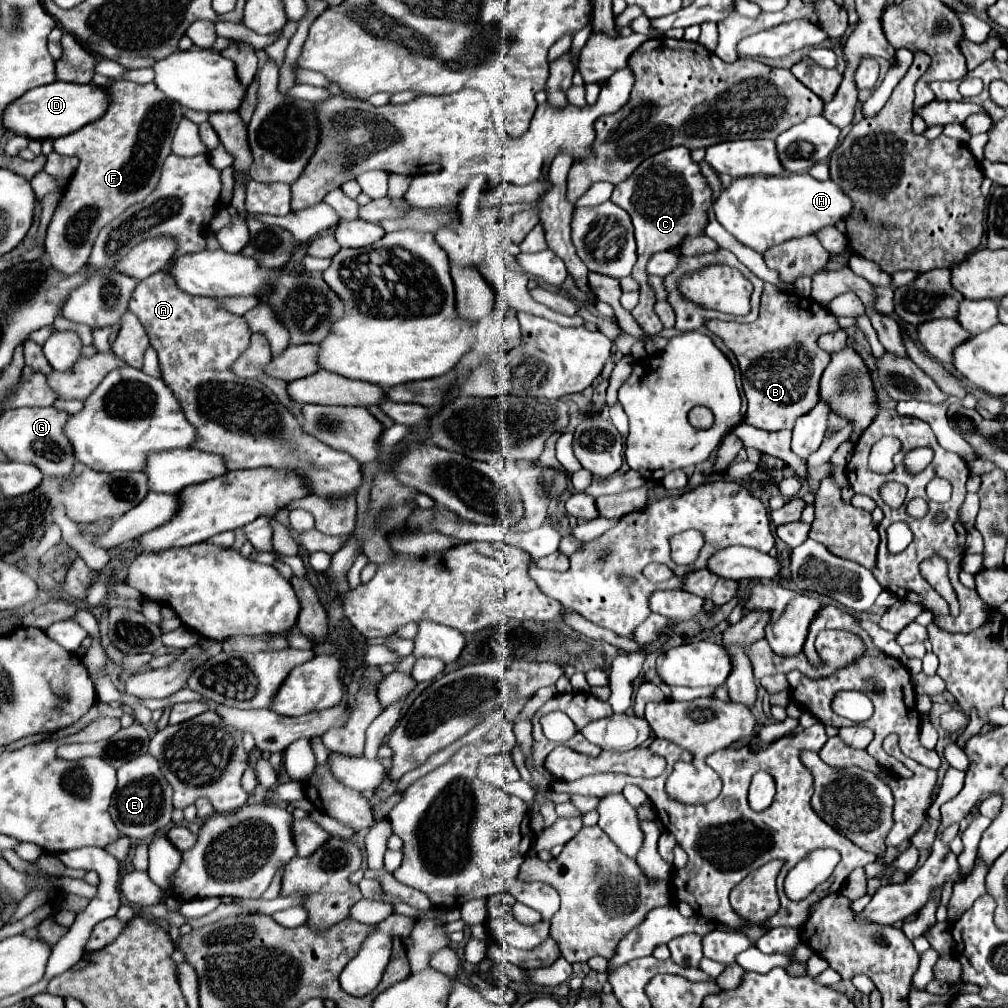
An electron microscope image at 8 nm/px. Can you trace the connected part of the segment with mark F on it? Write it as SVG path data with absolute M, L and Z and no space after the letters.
M115 81L109 87L109 95L111 95L111 105L99 121L89 123L89 125L81 127L79 131L73 131L73 133L63 135L53 141L53 147L57 153L79 157L79 167L73 173L73 177L69 179L69 185L67 185L59 205L55 207L55 213L51 217L51 223L49 223L47 235L45 235L45 251L47 251L53 267L57 267L57 271L65 271L65 275L77 273L87 263L87 259L91 255L91 245L93 245L97 233L101 231L101 227L111 223L117 217L117 213L125 211L133 203L143 201L157 187L163 161L171 153L173 133L175 133L179 121L183 119L181 105L167 99L155 87L155 83L139 85L133 81Z

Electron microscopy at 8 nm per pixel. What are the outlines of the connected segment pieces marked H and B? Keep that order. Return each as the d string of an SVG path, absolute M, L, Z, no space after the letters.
M795 173L789 177L739 177L713 203L717 221L743 245L757 253L783 243L793 237L815 235L827 225L837 225L849 219L853 201L841 191L837 183L817 181L809 173Z
M767 285L761 295L757 321L737 323L713 319L705 321L705 327L721 337L737 357L747 397L745 423L763 431L793 429L795 419L819 403L819 381L831 355L817 347L817 339L823 333L837 331L839 325L817 301L781 293Z

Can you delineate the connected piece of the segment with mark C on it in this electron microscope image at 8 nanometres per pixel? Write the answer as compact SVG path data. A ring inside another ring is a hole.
M671 147L669 151L661 151L645 159L633 171L633 175L627 177L627 181L617 183L611 195L611 201L629 213L633 227L635 227L637 263L635 263L631 277L641 285L641 299L639 299L639 305L631 313L649 335L657 335L661 333L663 323L653 311L655 291L647 283L649 275L645 271L645 265L653 253L679 247L687 237L703 235L703 229L707 225L707 209L711 207L711 191L699 171L699 165L691 159L689 149Z

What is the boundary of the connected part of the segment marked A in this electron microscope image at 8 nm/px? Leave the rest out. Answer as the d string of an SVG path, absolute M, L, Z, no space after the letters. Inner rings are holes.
M157 271L137 285L137 289L133 291L133 299L129 301L129 311L135 313L141 325L147 329L151 345L159 353L159 369L163 381L179 399L189 423L197 427L199 439L195 443L195 449L223 455L229 471L255 469L265 465L277 469L297 469L297 473L303 475L305 485L311 487L315 495L347 495L359 489L361 469L349 453L331 449L313 435L305 433L299 421L287 411L287 407L279 403L275 393L269 391L261 381L241 379L229 371L231 363L243 353L243 349L251 345L251 329L241 315L225 311L211 297L195 297L181 291L167 271Z

